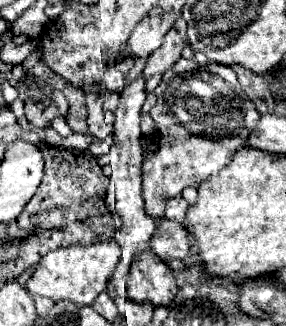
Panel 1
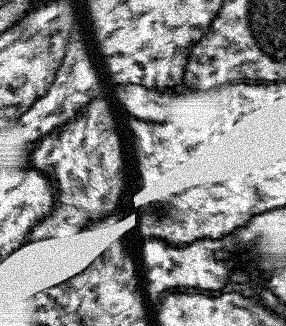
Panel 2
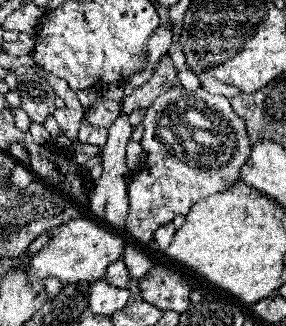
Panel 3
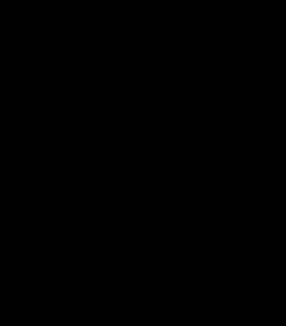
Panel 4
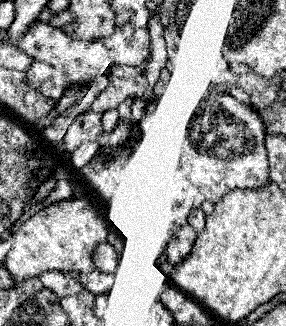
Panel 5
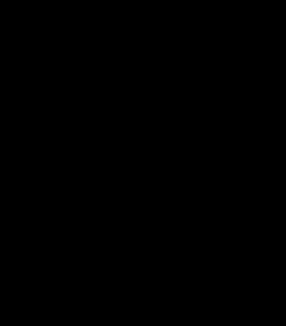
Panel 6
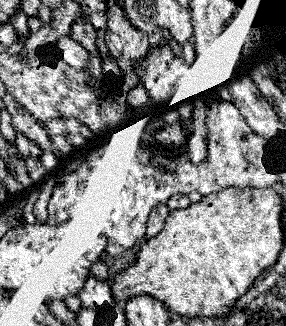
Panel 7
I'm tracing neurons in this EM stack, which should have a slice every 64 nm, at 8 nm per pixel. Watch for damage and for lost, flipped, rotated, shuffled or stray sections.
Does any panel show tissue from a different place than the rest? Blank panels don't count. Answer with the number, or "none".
2

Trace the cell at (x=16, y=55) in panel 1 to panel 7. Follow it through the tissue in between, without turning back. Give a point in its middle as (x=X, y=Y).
(x=75, y=56)

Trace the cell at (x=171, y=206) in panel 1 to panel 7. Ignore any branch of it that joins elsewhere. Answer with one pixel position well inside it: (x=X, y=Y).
(x=179, y=201)

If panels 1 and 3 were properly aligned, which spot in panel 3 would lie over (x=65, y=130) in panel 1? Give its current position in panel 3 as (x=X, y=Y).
(x=58, y=124)

